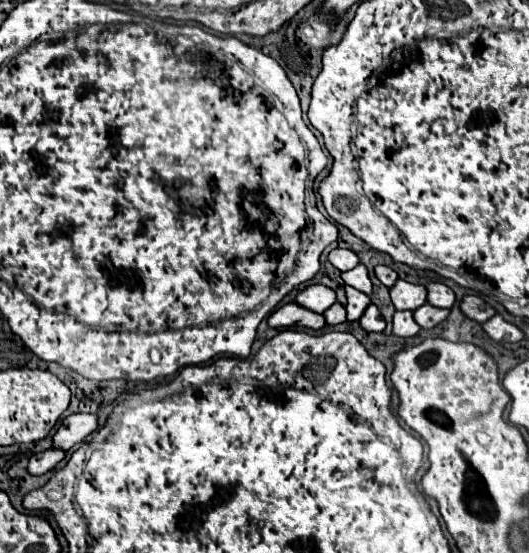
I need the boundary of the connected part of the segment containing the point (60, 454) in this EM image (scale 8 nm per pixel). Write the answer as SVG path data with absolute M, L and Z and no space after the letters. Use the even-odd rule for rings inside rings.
M49 448L49 450L43 450L39 454L33 454L31 460L29 460L29 472L39 476L39 474L45 474L49 470L53 470L61 460L65 458L65 450L61 448Z

